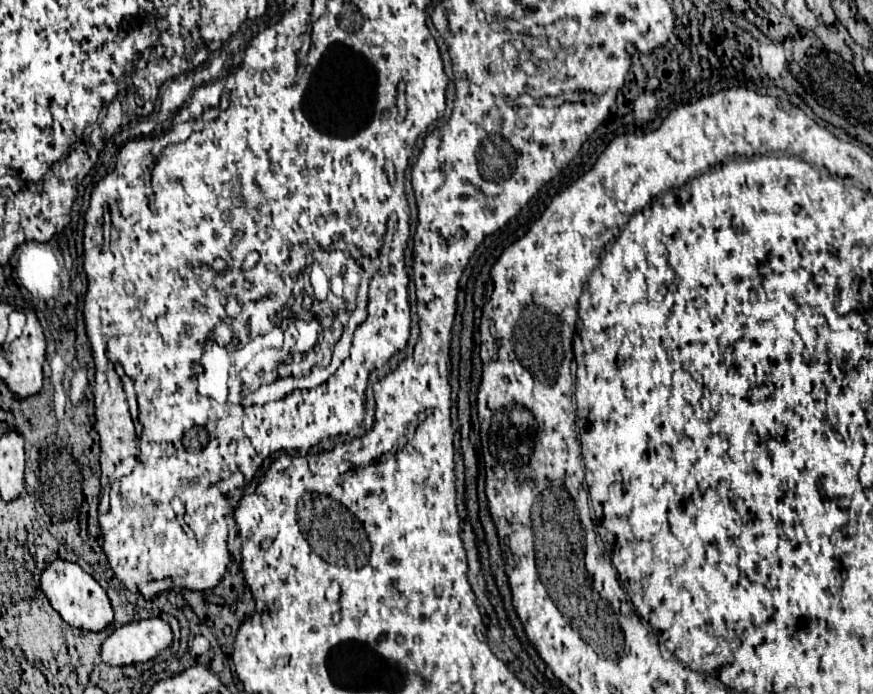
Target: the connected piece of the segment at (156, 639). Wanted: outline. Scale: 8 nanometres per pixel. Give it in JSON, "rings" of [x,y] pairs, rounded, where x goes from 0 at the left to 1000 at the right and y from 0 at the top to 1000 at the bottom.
{"rings":[[[163,892],[131,906],[117,927],[115,947],[121,958],[142,961],[179,947],[197,927],[195,901],[186,892]]]}

